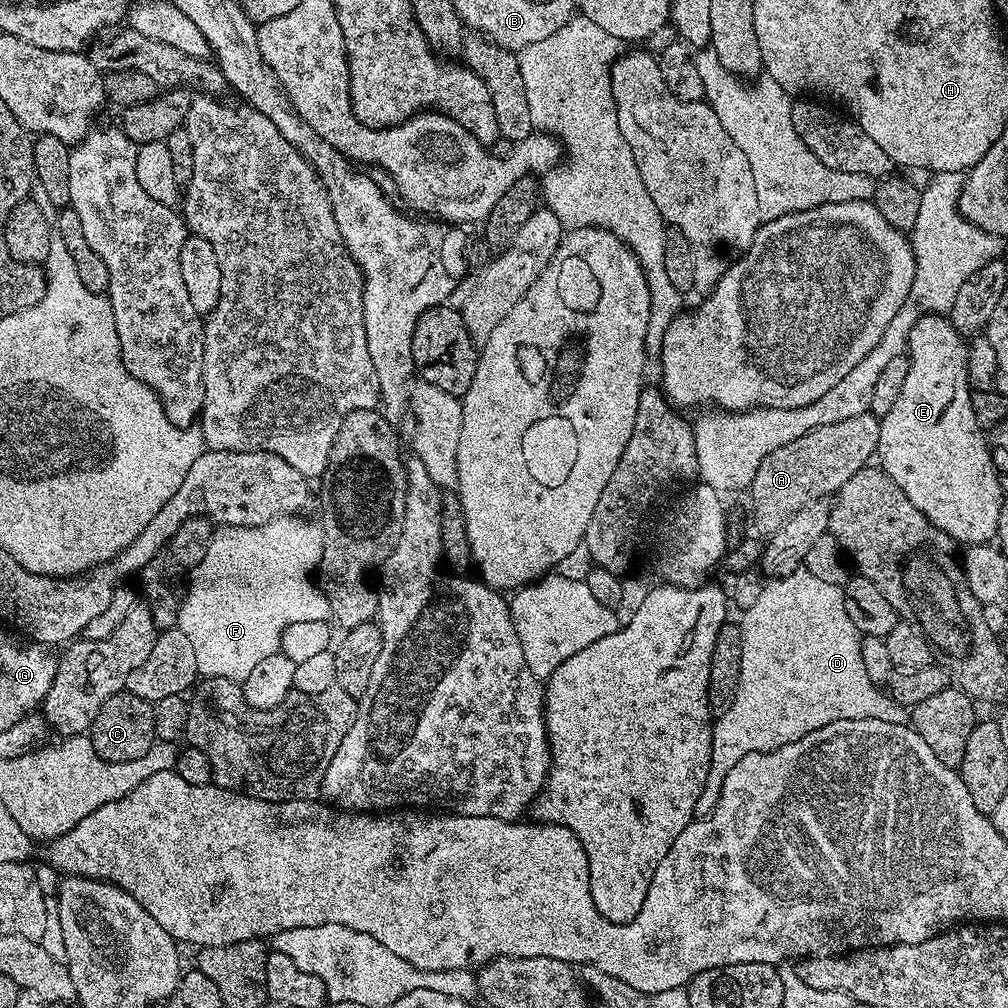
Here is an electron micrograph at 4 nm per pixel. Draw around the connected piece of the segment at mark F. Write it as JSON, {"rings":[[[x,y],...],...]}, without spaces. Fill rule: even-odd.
{"rings":[[[292,518],[287,523],[280,522],[275,525],[276,532],[280,535],[280,541],[277,542],[276,548],[280,552],[271,552],[268,549],[268,531],[267,527],[258,528],[229,528],[221,527],[215,533],[210,542],[210,546],[206,550],[206,558],[202,558],[202,562],[197,568],[191,569],[192,585],[188,588],[188,593],[182,596],[179,601],[179,621],[178,627],[184,631],[186,638],[194,649],[194,662],[198,662],[198,673],[201,677],[207,678],[230,678],[237,682],[243,682],[246,674],[250,674],[250,670],[254,670],[254,666],[258,666],[258,662],[262,662],[262,658],[270,658],[270,654],[280,651],[280,639],[286,630],[286,626],[290,626],[294,622],[318,622],[319,620],[328,620],[330,613],[328,611],[328,599],[324,597],[323,592],[314,583],[308,575],[315,573],[318,568],[318,528],[314,523],[307,524],[306,521],[300,520],[304,518]]]}

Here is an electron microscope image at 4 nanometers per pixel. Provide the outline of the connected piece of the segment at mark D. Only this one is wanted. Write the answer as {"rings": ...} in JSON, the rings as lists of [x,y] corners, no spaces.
{"rings":[[[803,566],[794,574],[777,576],[764,585],[754,606],[743,609],[744,620],[739,621],[742,634],[742,670],[738,674],[738,686],[730,710],[715,717],[712,726],[712,753],[710,774],[706,774],[706,786],[698,794],[696,816],[708,816],[720,797],[726,774],[746,754],[773,752],[775,748],[798,742],[810,730],[830,726],[839,720],[877,720],[903,724],[905,709],[892,701],[881,685],[870,682],[866,666],[862,662],[860,642],[862,633],[850,622],[844,605],[844,589],[841,585],[825,582],[810,574]]]}

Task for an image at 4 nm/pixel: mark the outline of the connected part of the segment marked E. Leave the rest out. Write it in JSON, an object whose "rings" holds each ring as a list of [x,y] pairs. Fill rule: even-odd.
{"rings":[[[926,315],[910,330],[907,355],[910,370],[898,402],[890,406],[880,422],[879,467],[899,486],[902,494],[906,494],[906,498],[910,498],[910,502],[914,502],[914,506],[922,510],[922,514],[926,514],[938,530],[950,534],[957,545],[971,546],[995,541],[998,514],[1006,503],[1006,496],[992,464],[992,449],[985,429],[980,428],[974,418],[973,391],[968,386],[966,374],[968,345],[965,337],[954,330],[947,315]]]}

